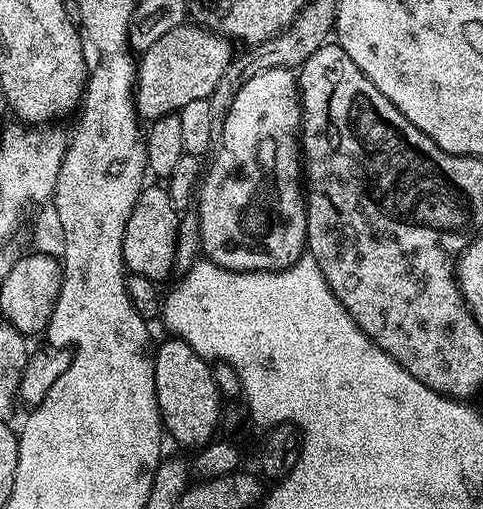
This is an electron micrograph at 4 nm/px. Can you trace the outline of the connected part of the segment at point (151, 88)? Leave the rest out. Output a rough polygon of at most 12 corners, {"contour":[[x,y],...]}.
{"contour":[[199,24],[154,40],[136,67],[151,124],[208,99],[233,43]]}

